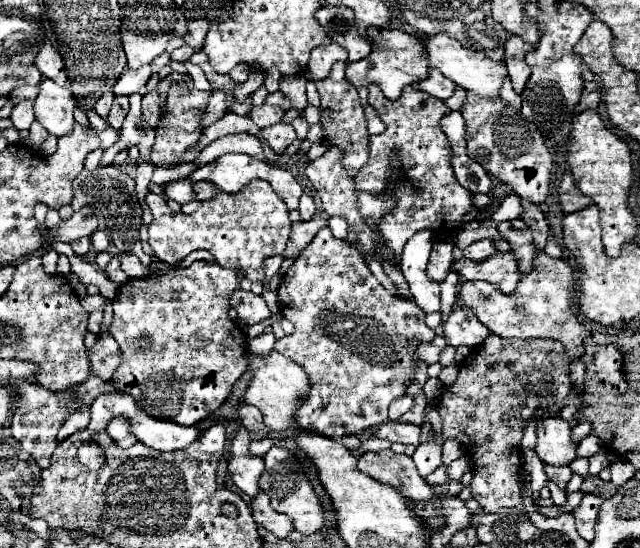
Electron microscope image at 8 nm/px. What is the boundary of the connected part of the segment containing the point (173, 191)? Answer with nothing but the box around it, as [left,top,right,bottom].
[167,177,195,205]

